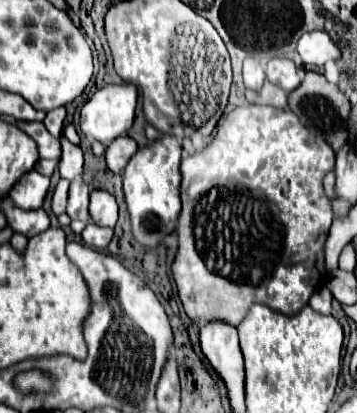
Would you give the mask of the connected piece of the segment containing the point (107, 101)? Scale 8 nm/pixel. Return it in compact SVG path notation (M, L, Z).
M108 84L100 88L80 110L82 134L108 146L132 126L136 102L138 90L134 84Z

